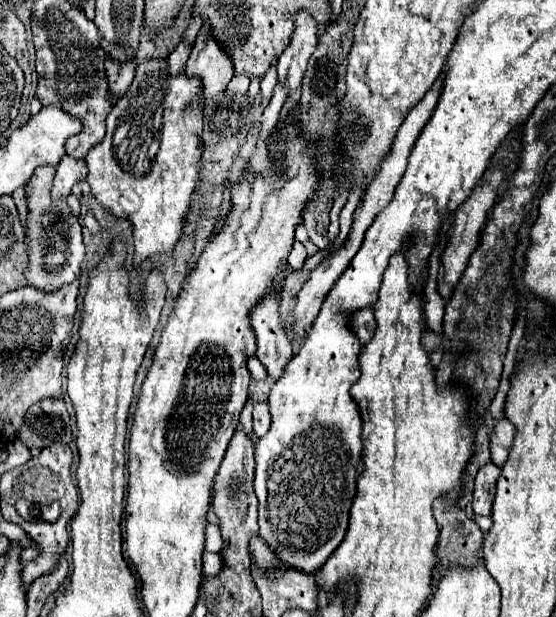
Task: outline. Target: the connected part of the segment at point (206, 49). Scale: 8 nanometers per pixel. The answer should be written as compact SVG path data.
M205 25L193 45L193 51L189 55L185 73L189 77L197 75L203 81L203 105L207 105L211 99L219 97L227 83L233 77L233 63L229 61L229 55L217 45L217 41L211 37L209 25Z

